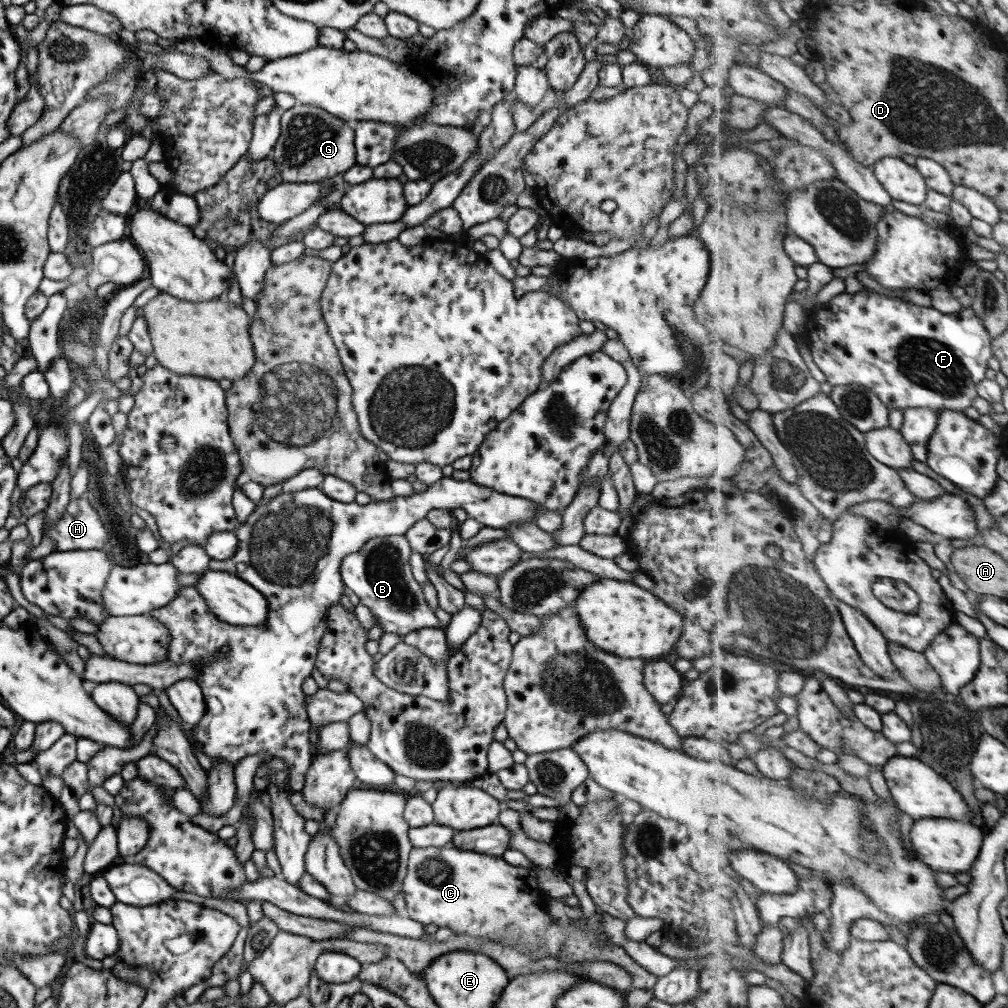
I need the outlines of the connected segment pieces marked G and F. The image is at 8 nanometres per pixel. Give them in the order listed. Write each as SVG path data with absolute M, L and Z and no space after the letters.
M296 103L280 115L280 131L271 150L281 183L320 183L356 164L354 132L344 120L317 108Z
M864 289L855 294L839 294L827 303L807 310L806 332L809 349L826 382L836 386L859 384L877 393L891 410L913 408L963 411L979 396L978 385L985 380L989 358L994 356L993 338L985 322L970 307L956 314L944 314L935 308L891 300Z

